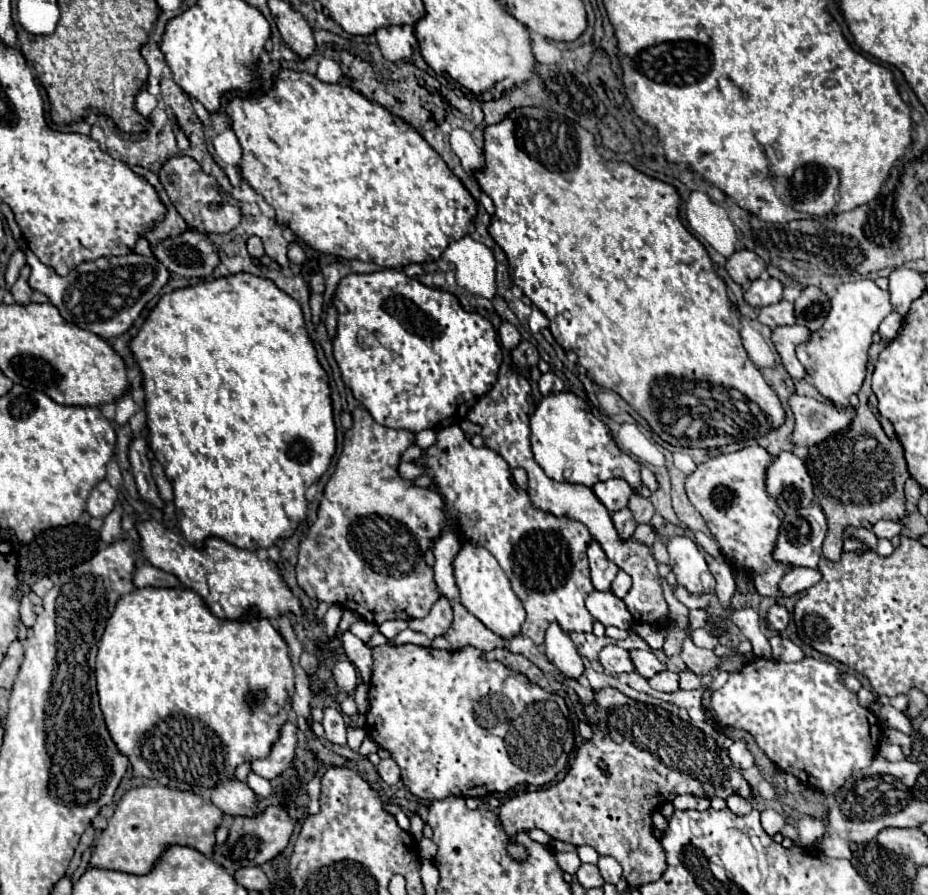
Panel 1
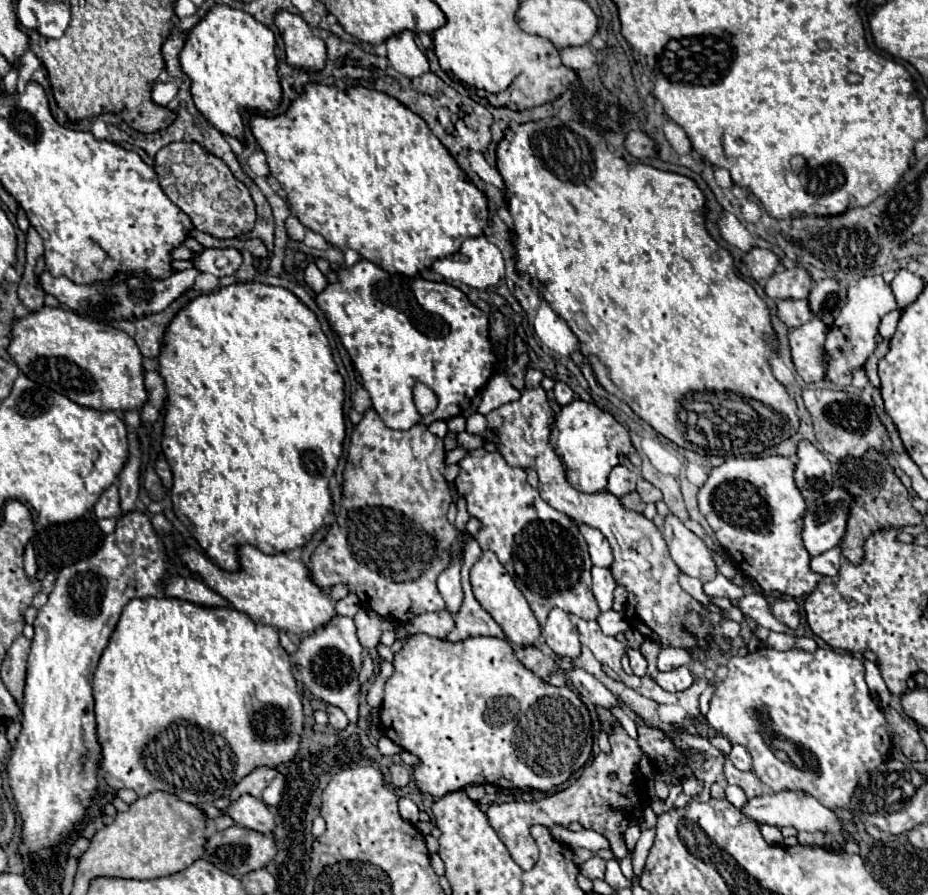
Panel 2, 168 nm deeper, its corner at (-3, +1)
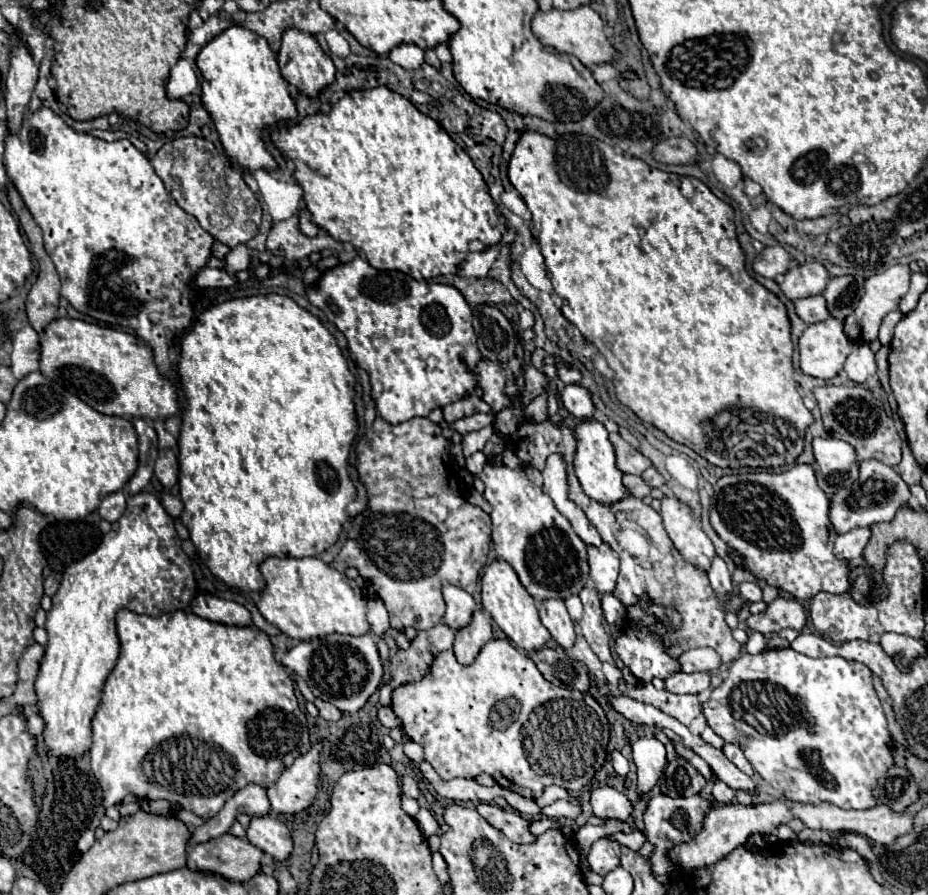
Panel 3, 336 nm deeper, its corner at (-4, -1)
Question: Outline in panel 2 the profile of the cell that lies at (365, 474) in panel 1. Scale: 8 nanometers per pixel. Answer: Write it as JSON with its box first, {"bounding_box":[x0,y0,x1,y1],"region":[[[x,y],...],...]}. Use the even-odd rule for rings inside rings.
{"bounding_box":[310,409,468,623],"region":[[[368,409],[352,431],[348,461],[344,467],[340,513],[310,559],[312,583],[324,593],[328,593],[334,585],[346,585],[348,591],[358,595],[362,609],[374,611],[390,621],[408,623],[416,615],[442,611],[444,601],[436,589],[436,577],[448,565],[448,547],[452,541],[468,539],[468,533],[456,531],[456,527],[452,527],[446,519],[452,495],[446,479],[440,473],[444,467],[444,453],[442,439],[434,437],[426,425],[416,425],[408,431],[394,431],[382,423],[374,409]]]}

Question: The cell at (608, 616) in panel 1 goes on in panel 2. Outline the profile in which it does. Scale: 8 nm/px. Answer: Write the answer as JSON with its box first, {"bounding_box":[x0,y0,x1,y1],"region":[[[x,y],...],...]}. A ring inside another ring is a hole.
{"bounding_box":[592,567,616,611],"region":[[[592,567],[592,593],[598,601],[600,611],[610,611],[612,609],[614,589],[616,589],[616,581],[612,577],[612,571],[602,569],[602,567]]]}

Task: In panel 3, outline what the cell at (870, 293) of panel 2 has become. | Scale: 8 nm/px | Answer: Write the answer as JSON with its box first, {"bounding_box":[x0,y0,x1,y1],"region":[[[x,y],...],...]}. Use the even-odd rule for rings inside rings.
{"bounding_box":[845,265,911,343],"region":[[[893,265],[887,271],[869,277],[865,281],[865,295],[861,297],[855,311],[845,319],[847,337],[853,339],[853,341],[863,341],[863,343],[871,343],[873,339],[877,339],[877,331],[879,331],[879,325],[881,325],[883,317],[889,311],[899,309],[899,299],[909,289],[909,277],[911,277],[911,271],[909,271],[907,265]]]}

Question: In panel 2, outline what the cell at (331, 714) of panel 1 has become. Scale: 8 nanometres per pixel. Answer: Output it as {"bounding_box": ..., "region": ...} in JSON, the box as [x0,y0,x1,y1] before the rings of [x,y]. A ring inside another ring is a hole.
{"bounding_box":[326,705,348,731],"region":[[[328,705],[326,715],[328,715],[328,719],[330,719],[330,725],[332,725],[336,731],[344,731],[344,729],[348,727],[348,719],[346,719],[346,715],[344,715],[338,707]]]}

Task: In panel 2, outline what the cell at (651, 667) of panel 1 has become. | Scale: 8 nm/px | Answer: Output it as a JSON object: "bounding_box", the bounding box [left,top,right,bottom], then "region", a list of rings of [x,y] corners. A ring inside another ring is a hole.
{"bounding_box":[656,649,692,671],"region":[[[660,649],[658,659],[656,659],[656,669],[672,671],[672,669],[678,669],[688,663],[692,663],[692,657],[686,649]]]}

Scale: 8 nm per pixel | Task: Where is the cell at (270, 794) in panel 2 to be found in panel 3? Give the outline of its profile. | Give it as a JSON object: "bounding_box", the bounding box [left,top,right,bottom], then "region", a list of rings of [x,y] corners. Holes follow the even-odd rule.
{"bounding_box":[267,743,321,815],"region":[[[315,743],[309,753],[297,757],[291,767],[287,767],[281,777],[267,789],[271,801],[271,811],[275,815],[299,813],[307,809],[317,795],[319,775],[321,775],[321,743]]]}

